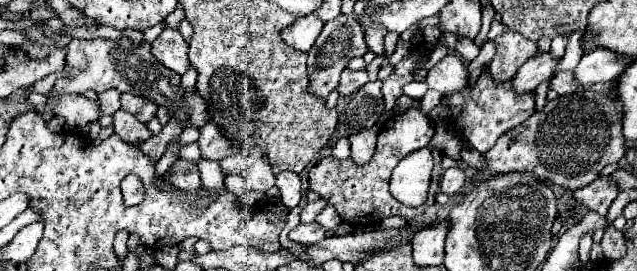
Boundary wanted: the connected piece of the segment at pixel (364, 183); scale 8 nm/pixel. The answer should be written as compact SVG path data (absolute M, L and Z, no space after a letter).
M407 110L403 114L397 114L395 118L385 122L385 126L377 138L375 156L369 164L357 166L351 158L337 160L333 156L327 156L309 170L309 190L317 192L323 200L327 200L331 206L335 206L339 216L345 222L351 222L351 226L371 226L373 218L383 220L387 216L401 216L409 222L417 214L421 214L427 206L435 204L435 192L439 188L439 180L443 174L443 168L441 168L443 156L441 156L441 152L437 152L437 148L433 148L435 168L433 168L433 178L431 178L431 186L429 186L429 196L427 196L427 202L421 204L419 208L403 206L389 194L389 176L391 176L391 170L399 164L399 160L403 156L407 156L409 152L419 150L423 146L429 146L433 140L433 132L435 130L433 130L431 120L421 110Z

